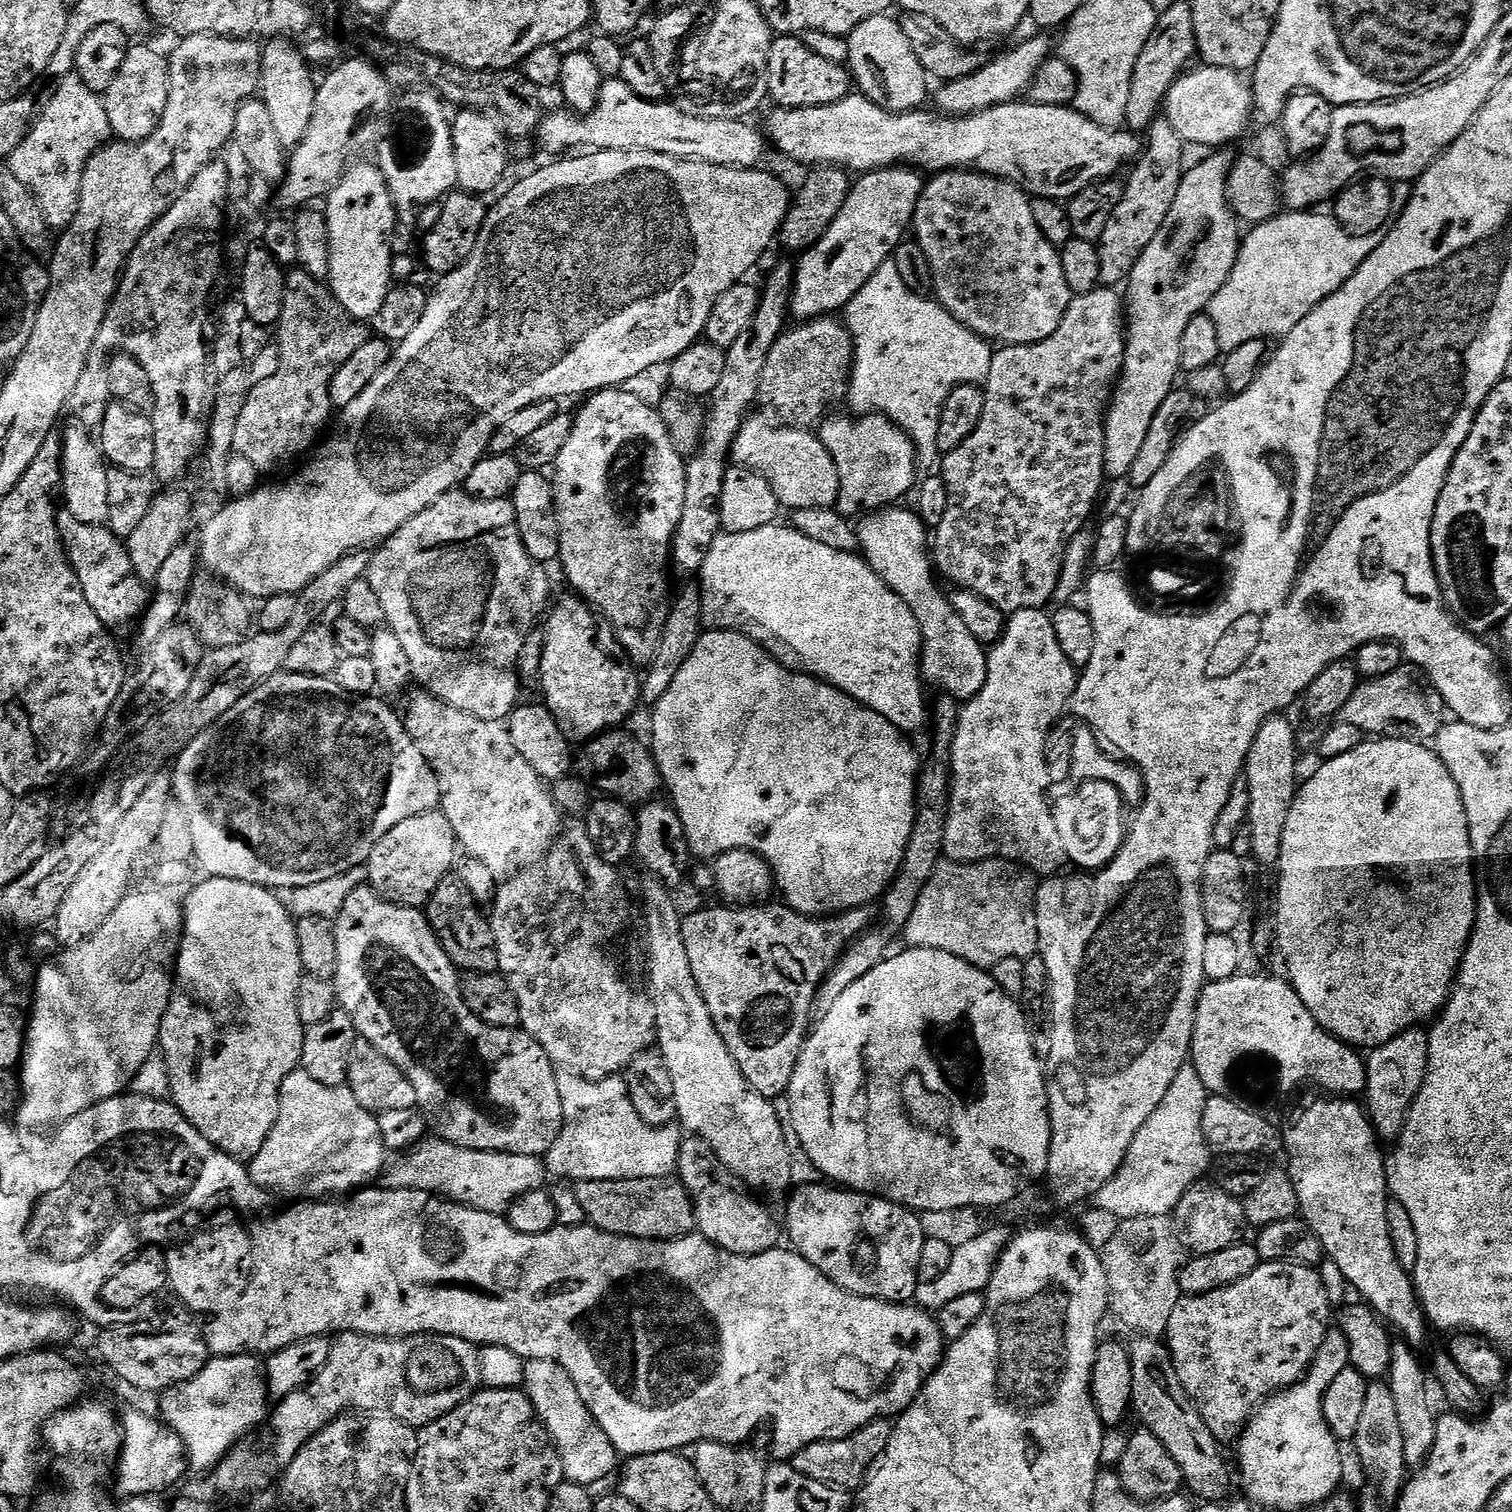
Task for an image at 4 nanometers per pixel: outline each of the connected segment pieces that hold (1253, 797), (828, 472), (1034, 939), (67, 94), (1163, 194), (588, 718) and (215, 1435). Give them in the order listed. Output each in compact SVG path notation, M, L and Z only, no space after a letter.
M1277 714L1260 725L1258 734L1250 746L1248 761L1244 764L1243 779L1248 782L1250 790L1250 810L1248 811L1247 835L1252 835L1252 852L1260 864L1279 865L1282 850L1282 834L1286 830L1286 818L1290 818L1290 806L1296 797L1298 779L1296 780L1296 732L1287 720L1287 715Z
M749 415L732 443L731 459L766 478L785 509L818 506L831 508L838 498L840 483L834 458L815 431L800 426L775 428L764 416Z
M979 860L977 864L945 863L937 867L930 878L910 922L906 922L902 933L905 945L914 948L946 950L971 964L991 966L998 958L1014 957L1025 960L1037 955L1040 947L1038 922L1036 921L1037 881L1029 869L1010 860Z
M73 74L64 77L55 85L48 103L44 106L44 111L40 113L24 141L8 157L7 167L32 191L38 206L42 206L42 214L46 214L46 222L53 230L63 230L72 223L80 201L84 168L88 165L90 157L109 143L111 136L112 127L106 118L103 99L87 88L80 76Z
M1167 118L1153 120L1146 130L1147 136L1148 144L1146 140L1135 161L1136 169L1129 174L1128 181L1123 181L1118 206L1114 206L1114 214L1110 214L1110 222L1106 222L1106 230L1102 230L1102 238L1098 241L1100 283L1104 286L1120 286L1127 281L1142 250L1146 250L1146 246L1150 246L1150 242L1154 242L1154 234L1158 234L1158 230L1162 230L1162 222L1166 222L1166 214L1170 214L1170 206L1174 206L1174 197L1178 195L1178 186L1186 171L1186 163L1184 164L1186 145Z
M575 594L567 595L562 597L557 604L555 601L547 613L548 624L543 625L544 649L538 681L540 680L541 686L544 687L543 703L554 714L565 736L573 741L587 742L604 732L619 729L623 725L620 723L635 710L636 704L641 703L642 680L638 675L637 665L624 655L624 648L618 642L616 631L613 630L611 624L587 600L582 600Z
M252 1354L215 1355L194 1378L165 1388L159 1395L160 1418L182 1438L191 1471L196 1470L198 1474L211 1471L226 1457L229 1449L245 1437L242 1435L267 1421L270 1393L256 1360L257 1357Z

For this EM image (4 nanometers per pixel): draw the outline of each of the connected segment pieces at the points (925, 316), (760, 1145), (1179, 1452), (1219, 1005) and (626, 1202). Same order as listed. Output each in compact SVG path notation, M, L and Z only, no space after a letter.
M892 258L878 266L870 282L854 294L847 308L843 309L842 319L852 335L850 400L860 407L857 409L861 413L873 412L890 417L914 442L916 455L921 461L937 459L938 418L942 414L942 406L959 384L980 384L987 380L994 355L993 345L959 324L935 299L927 300L911 292Z
M648 874L645 877L640 892L644 895L644 932L648 950L647 987L655 1006L656 1044L674 1083L677 1119L687 1133L702 1137L713 1151L713 1155L752 1191L758 1194L782 1192L792 1182L790 1152L785 1145L785 1123L783 1126L773 1105L775 1103L769 1097L758 1094L746 1082L745 1076L738 1070L730 1052L726 1050L726 1044L718 1034L713 1019L710 1018L709 1008L697 988L687 957L682 935L682 912L676 909L676 904L672 901L673 893L657 876Z
M1143 1334L1135 1337L1133 1344L1127 1345L1128 1366L1132 1379L1131 1411L1141 1420L1143 1427L1166 1446L1166 1454L1178 1462L1178 1470L1182 1470L1183 1487L1193 1497L1201 1496L1204 1502L1224 1502L1229 1499L1228 1491L1234 1484L1234 1476L1228 1473L1228 1464L1220 1453L1221 1441L1216 1439L1215 1432L1198 1414L1194 1402L1186 1394L1182 1382L1178 1382L1178 1374L1174 1370L1172 1356L1168 1352L1167 1343L1155 1336Z
M1237 974L1225 980L1214 980L1205 983L1200 990L1200 998L1196 1002L1196 1021L1192 1031L1192 1051L1190 1063L1198 1070L1198 1078L1202 1078L1209 1093L1215 1094L1224 1088L1229 1068L1244 1062L1247 1056L1257 1056L1260 1060L1269 1060L1276 1076L1280 1079L1280 1088L1284 1092L1292 1092L1299 1084L1309 1080L1312 1084L1321 1084L1325 1093L1339 1094L1344 1098L1352 1098L1364 1092L1366 1086L1366 1060L1353 1045L1345 1044L1336 1036L1330 1035L1316 1021L1314 1014L1306 1010L1302 998L1288 983L1287 979L1276 976L1244 976Z
M671 1176L622 1180L579 1180L574 1185L574 1196L587 1220L600 1232L629 1236L638 1240L677 1240L691 1235L696 1229L696 1215L692 1200L681 1181Z

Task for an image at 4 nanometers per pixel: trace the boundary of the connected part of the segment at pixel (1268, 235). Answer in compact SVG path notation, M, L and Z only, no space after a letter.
M1316 210L1281 211L1265 224L1255 225L1249 231L1252 233L1241 239L1234 270L1230 270L1230 278L1226 278L1226 284L1218 290L1208 307L1208 315L1218 329L1221 353L1230 353L1246 342L1287 336L1294 326L1298 326L1298 322L1302 322L1302 318L1306 318L1306 314L1310 314L1310 310L1338 291L1384 241L1383 231L1352 236L1344 231L1335 215L1319 216L1318 213Z

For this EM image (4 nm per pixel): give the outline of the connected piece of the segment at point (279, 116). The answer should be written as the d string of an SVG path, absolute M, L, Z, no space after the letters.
M272 38L263 45L260 61L260 87L258 89L266 109L270 110L275 131L281 138L285 149L288 150L302 142L302 138L310 126L318 87L317 81L315 79L312 81L313 69L305 60L301 49L295 48L292 44L295 43L288 38Z

